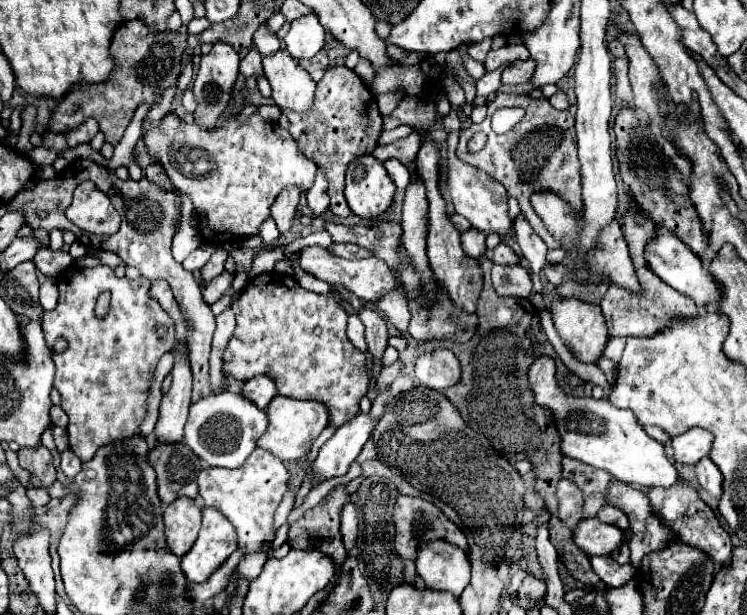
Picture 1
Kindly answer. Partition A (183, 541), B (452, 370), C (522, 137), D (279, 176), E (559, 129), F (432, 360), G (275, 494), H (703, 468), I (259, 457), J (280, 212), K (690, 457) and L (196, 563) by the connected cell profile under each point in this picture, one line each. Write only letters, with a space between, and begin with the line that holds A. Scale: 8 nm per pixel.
A
B F
C E
D
G I
H
J
K
L

